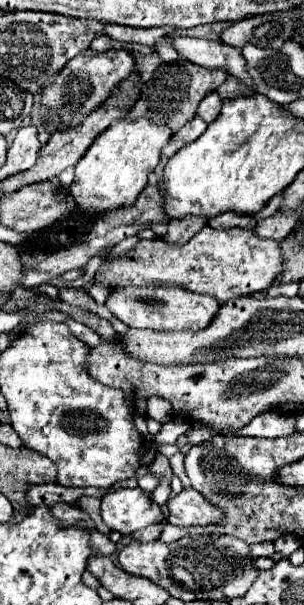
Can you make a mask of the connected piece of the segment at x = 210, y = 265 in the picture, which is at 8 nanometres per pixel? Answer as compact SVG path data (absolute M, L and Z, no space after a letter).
M209 225L203 227L189 243L183 245L169 245L169 241L165 241L163 237L157 237L153 241L141 241L135 251L131 251L127 257L113 261L111 265L101 265L95 279L109 283L111 289L119 289L119 287L127 287L127 285L179 285L185 287L189 291L195 293L203 293L203 295L211 295L215 297L219 303L225 303L233 297L243 297L243 295L251 295L255 291L265 291L269 289L275 281L277 281L277 273L281 273L281 243L275 239L265 239L265 237L257 237L255 231L251 229L239 229L239 227L231 227L231 229L211 229Z

